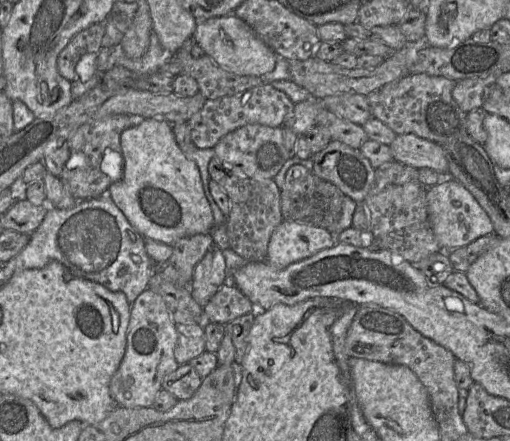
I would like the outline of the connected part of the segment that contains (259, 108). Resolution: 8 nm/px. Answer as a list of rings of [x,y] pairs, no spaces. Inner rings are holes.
[[[263,84],[232,96],[215,100],[207,99],[202,109],[186,122],[191,131],[191,139],[199,149],[214,148],[228,133],[248,124],[260,124],[269,127],[283,127],[294,103],[282,91],[270,84]]]

